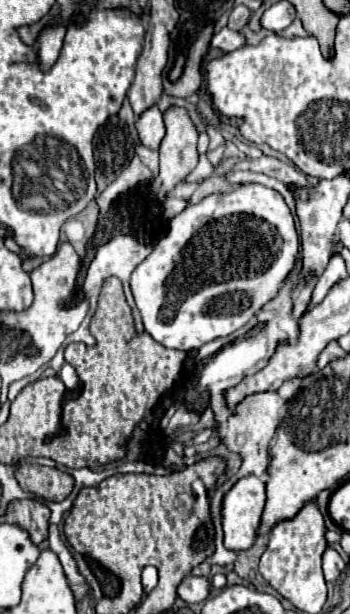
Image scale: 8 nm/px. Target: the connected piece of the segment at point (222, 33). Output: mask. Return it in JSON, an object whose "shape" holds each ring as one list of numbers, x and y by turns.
{"shape":[[222,28,222,30,218,30,218,32,214,34,212,42,210,42,210,46,220,48,222,52,234,52,234,50,242,48,244,44,246,44,244,36,242,36,240,32,230,30,230,28]]}

